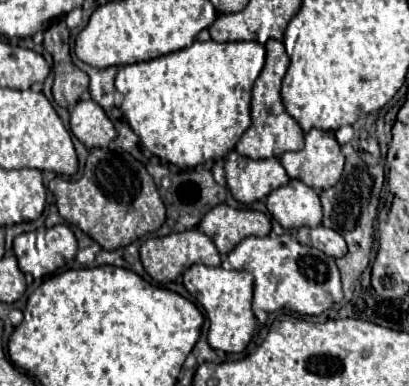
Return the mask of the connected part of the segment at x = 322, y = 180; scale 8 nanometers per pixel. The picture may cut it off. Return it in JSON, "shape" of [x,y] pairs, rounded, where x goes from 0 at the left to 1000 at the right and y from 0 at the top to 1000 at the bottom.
{"shape":[[[765,332],[746,347],[746,378],[726,394],[697,394],[687,409],[707,461],[736,466],[770,492],[819,482],[839,446],[834,378],[809,337]]]}

